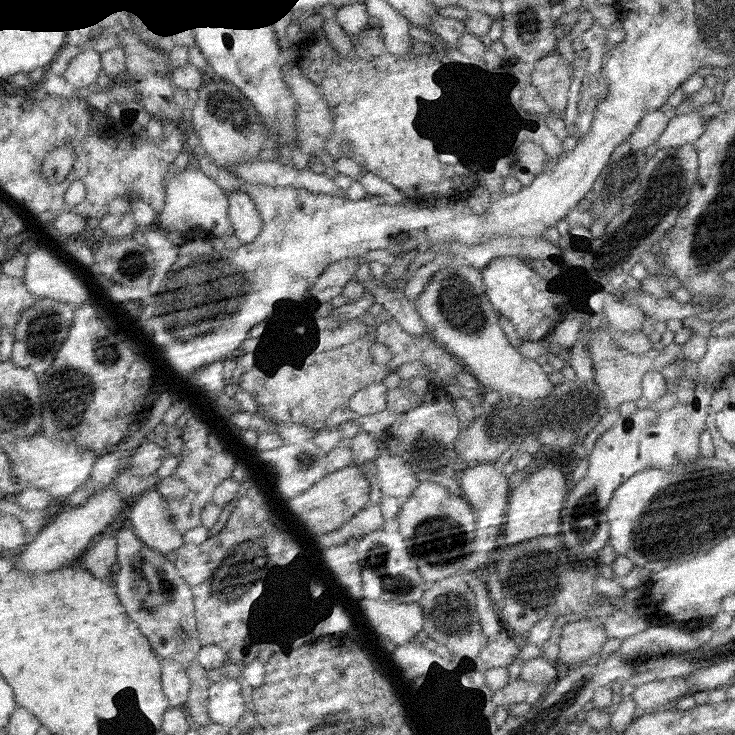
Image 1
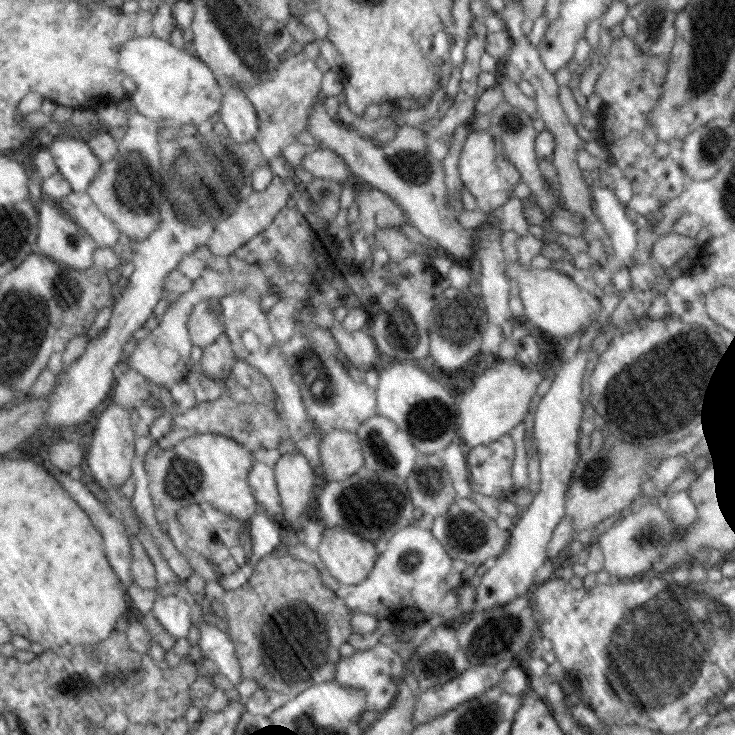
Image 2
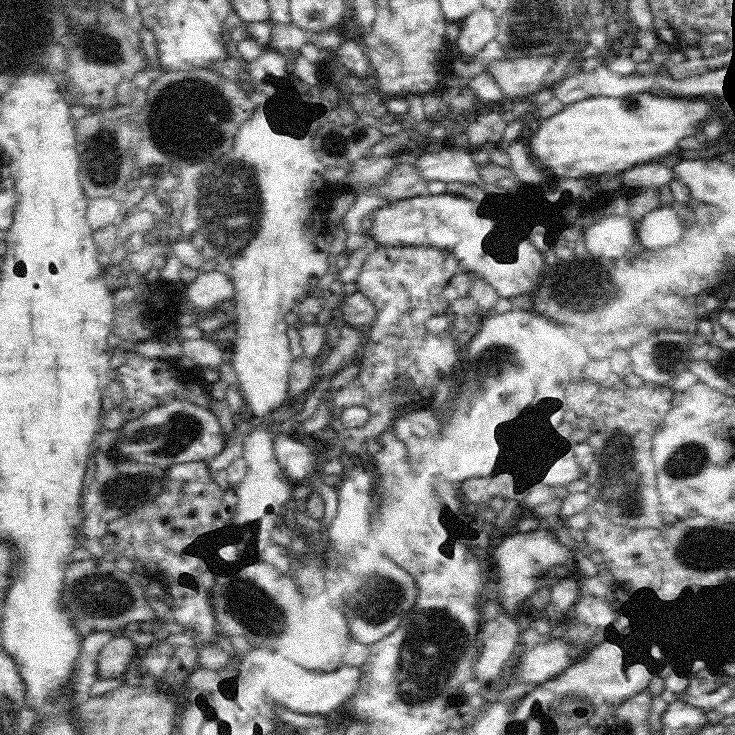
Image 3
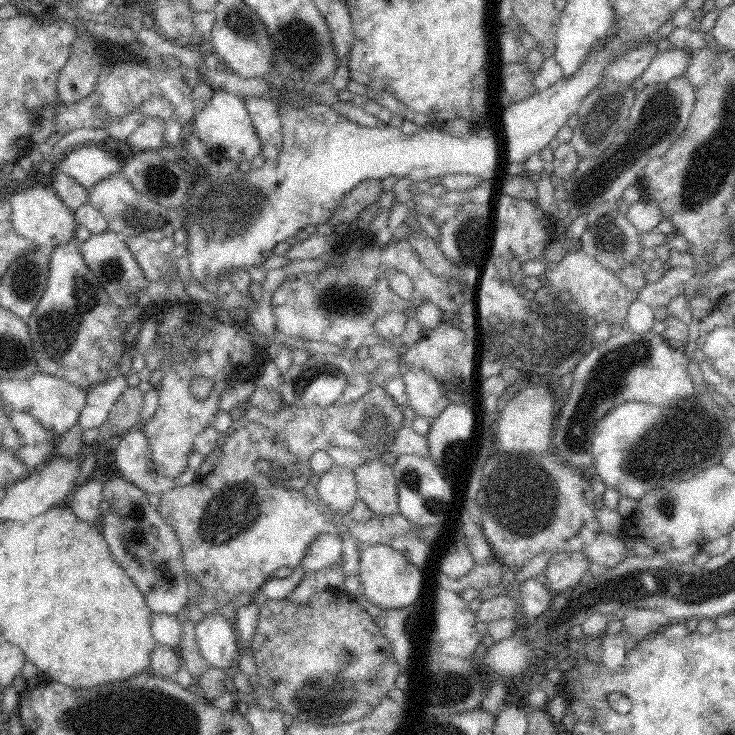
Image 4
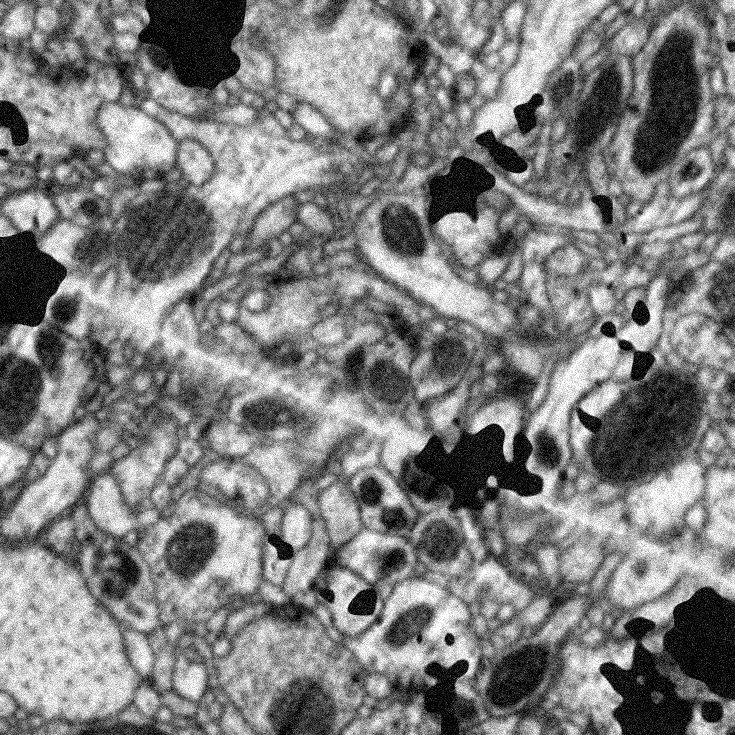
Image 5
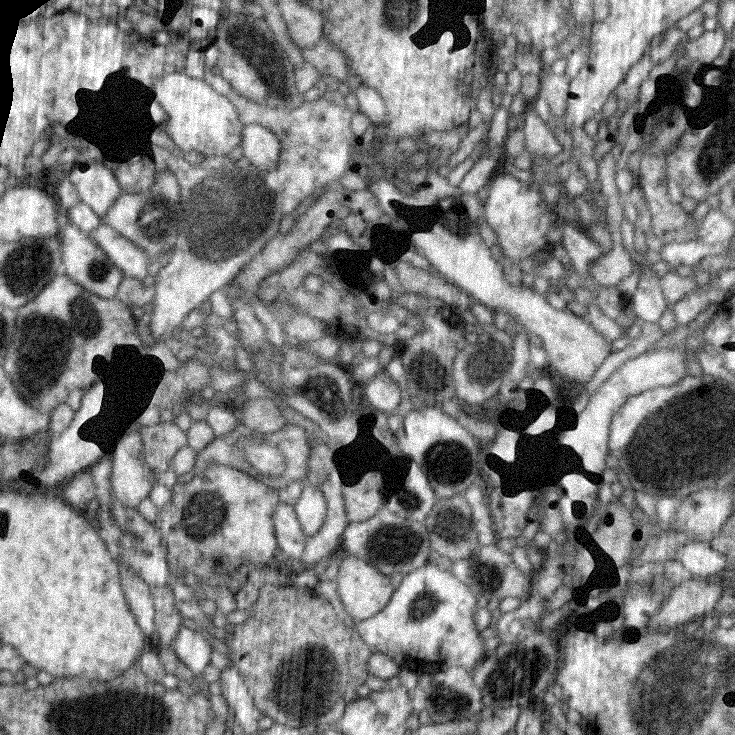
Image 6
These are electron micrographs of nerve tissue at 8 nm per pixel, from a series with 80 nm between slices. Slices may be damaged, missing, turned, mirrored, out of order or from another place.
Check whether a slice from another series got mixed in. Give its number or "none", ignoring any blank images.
3

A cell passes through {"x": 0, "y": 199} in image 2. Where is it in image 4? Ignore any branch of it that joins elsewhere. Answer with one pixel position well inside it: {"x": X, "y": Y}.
{"x": 38, "y": 215}

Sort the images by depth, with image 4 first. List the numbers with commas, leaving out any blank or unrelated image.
4, 1, 5, 6, 2

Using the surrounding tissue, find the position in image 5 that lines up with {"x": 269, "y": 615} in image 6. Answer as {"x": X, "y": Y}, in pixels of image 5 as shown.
{"x": 260, "y": 642}

